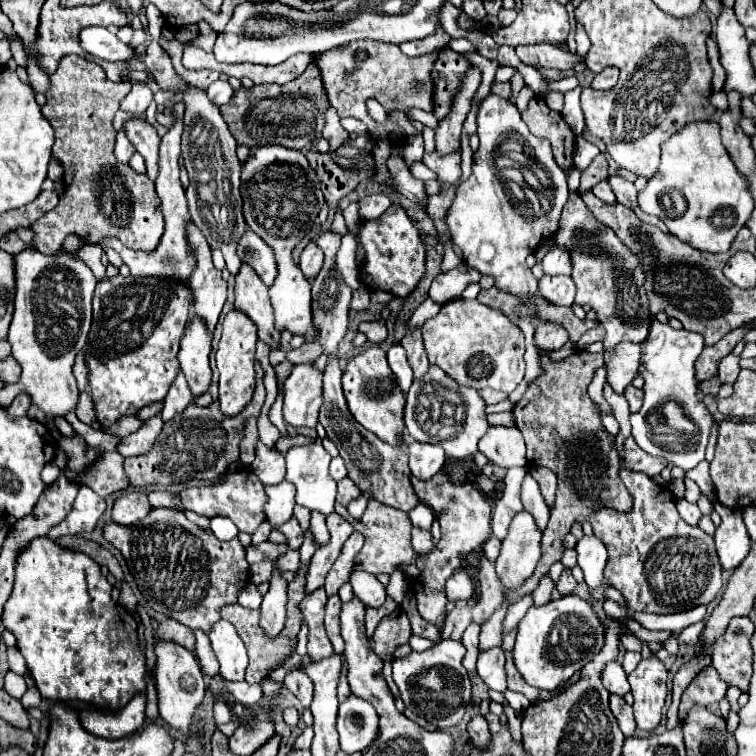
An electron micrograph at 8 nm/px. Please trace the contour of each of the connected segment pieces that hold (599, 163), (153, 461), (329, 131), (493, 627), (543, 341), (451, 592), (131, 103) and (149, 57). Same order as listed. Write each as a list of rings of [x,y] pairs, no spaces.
[[[598,154],[598,156],[594,158],[594,162],[588,166],[588,170],[582,172],[580,187],[577,193],[582,196],[584,192],[588,192],[588,190],[592,189],[594,184],[598,184],[600,180],[606,180],[606,178],[608,178],[608,162],[606,162],[604,154]]]
[[[258,362],[256,368],[256,390],[250,406],[242,410],[242,414],[236,414],[234,418],[226,418],[222,410],[218,410],[218,402],[212,402],[210,406],[202,408],[196,404],[190,404],[182,416],[172,418],[164,424],[162,434],[158,436],[154,448],[144,456],[126,458],[124,470],[130,478],[132,486],[168,486],[168,484],[186,484],[190,480],[206,480],[214,482],[220,474],[226,472],[226,468],[238,460],[238,444],[244,436],[244,422],[248,416],[258,416],[260,408],[266,398],[264,388],[264,370]]]
[[[328,106],[324,118],[326,118],[326,126],[322,130],[322,136],[330,142],[330,150],[336,150],[344,144],[344,140],[348,140],[348,132],[340,126],[340,118],[332,106]]]
[[[506,606],[498,608],[498,612],[482,624],[482,632],[479,635],[479,646],[480,652],[492,648],[492,646],[502,646],[502,620],[506,616]]]
[[[542,322],[536,328],[534,334],[534,344],[542,350],[560,350],[568,342],[566,328],[556,322]]]
[[[456,572],[448,578],[446,582],[446,596],[448,602],[456,602],[456,600],[468,600],[474,594],[474,584],[468,578],[468,574],[464,572]]]
[[[132,82],[132,90],[128,92],[128,96],[122,100],[120,110],[124,112],[134,112],[134,114],[146,114],[150,102],[154,100],[152,90],[142,84],[142,82]]]
[[[156,40],[148,46],[146,54],[142,56],[142,62],[146,64],[146,70],[152,74],[152,78],[160,84],[162,90],[166,90],[166,88],[176,90],[176,92],[186,90],[188,84],[174,72],[170,56],[162,50],[162,46]]]

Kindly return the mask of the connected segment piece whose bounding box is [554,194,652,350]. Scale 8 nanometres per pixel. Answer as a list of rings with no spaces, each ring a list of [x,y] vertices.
[[[572,194],[562,210],[560,218],[560,228],[556,232],[554,242],[568,250],[570,260],[572,260],[572,280],[576,284],[576,304],[584,306],[590,304],[590,308],[598,314],[598,320],[606,328],[606,338],[604,338],[604,348],[612,350],[618,342],[642,343],[646,340],[646,334],[650,332],[650,322],[652,322],[652,312],[646,296],[646,272],[644,272],[644,262],[642,258],[636,258],[630,248],[622,244],[622,240],[604,224],[600,224],[592,212],[586,208],[582,198],[578,194]]]

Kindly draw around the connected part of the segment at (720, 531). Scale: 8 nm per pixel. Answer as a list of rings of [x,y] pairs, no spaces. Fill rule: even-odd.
[[[714,502],[714,510],[722,516],[722,524],[716,528],[716,534],[714,534],[716,552],[720,558],[722,570],[736,570],[738,564],[750,552],[752,540],[746,534],[742,516],[738,510],[730,510],[720,502]]]

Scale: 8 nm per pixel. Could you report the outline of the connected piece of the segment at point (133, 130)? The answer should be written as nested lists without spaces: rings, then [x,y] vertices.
[[[132,118],[124,122],[124,132],[128,140],[134,144],[136,152],[144,156],[148,166],[146,174],[150,176],[150,180],[154,180],[158,174],[158,146],[160,146],[160,136],[156,134],[156,128],[150,126],[146,120]]]

